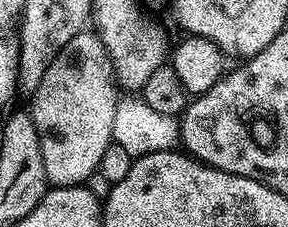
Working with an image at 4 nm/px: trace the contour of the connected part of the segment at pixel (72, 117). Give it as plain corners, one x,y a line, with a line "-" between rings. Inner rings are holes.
84,30
69,38
61,54
45,70
45,78
41,78
41,86
30,97
29,105
41,142
45,174
54,187
86,185
89,174
99,171
101,154
113,143
113,116
120,97
115,67
98,31

